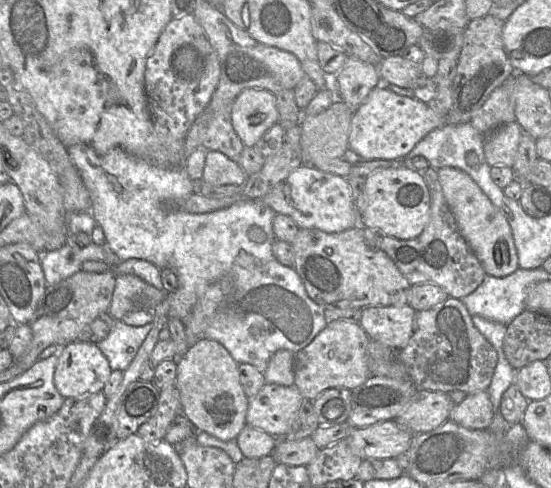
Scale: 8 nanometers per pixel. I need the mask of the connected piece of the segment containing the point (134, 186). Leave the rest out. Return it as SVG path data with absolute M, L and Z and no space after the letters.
M76 144L74 146L69 147L67 149L67 152L69 158L74 163L79 174L81 175L83 182L85 184L85 188L89 193L92 205L91 214L94 220L96 221L96 225L102 229L105 236L105 242L107 243L110 251L116 256L116 258L118 260L127 260L127 259L145 260L147 262L152 263L160 270L163 268L169 268L173 270L177 276L177 287L166 295L164 291L156 289L155 287L151 286L150 284L147 284L137 276L120 275L116 278L116 285L114 288L111 304L108 309L109 315L112 316L112 318L114 318L114 324L107 337L103 339L101 342L97 343L98 348L108 359L112 371L126 370L126 368L133 361L134 357L136 356L140 346L146 339L147 335L153 328L152 322L139 327L127 325L121 321L123 316L137 309L150 309L153 312L154 317L167 317L167 318L176 317L180 319L181 322L183 323L183 319L185 319L192 313L192 310L196 302L203 295L207 287L223 276L232 277L234 281L234 288L233 291L223 300L223 302L216 310L214 316L212 317L212 319L210 320L209 324L207 325L204 331L203 338L218 341L228 350L228 352L231 354L233 359L238 364L239 363L251 364L258 371L263 373L268 367L270 358L276 351L280 349L286 349L291 351L293 354L296 354L299 350L307 346L316 337L316 335L325 328L327 322L324 317L324 308L309 297L309 295L306 292L305 286L301 278L299 277L298 273L295 271L295 269L293 267L288 267L281 264L273 254L272 245L276 240L276 236L273 231L273 220L276 212L267 204L265 204L261 199L259 200L245 199L244 201L237 202L229 207L207 213L190 213L185 211L184 203L187 200L187 198L193 193L194 186L193 181L189 178L184 165L174 167L159 165L147 159L131 155L121 148L115 148L104 155L98 155L92 147L85 144Z

